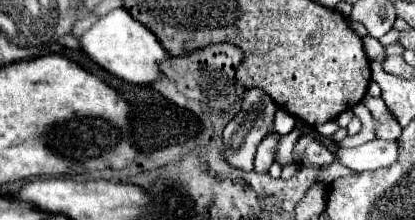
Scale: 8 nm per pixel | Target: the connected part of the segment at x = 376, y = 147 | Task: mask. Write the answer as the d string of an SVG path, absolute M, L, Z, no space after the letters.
M373 139L353 149L341 149L339 161L345 167L351 167L361 173L361 171L373 171L373 169L381 169L395 163L397 153L399 153L397 141Z

